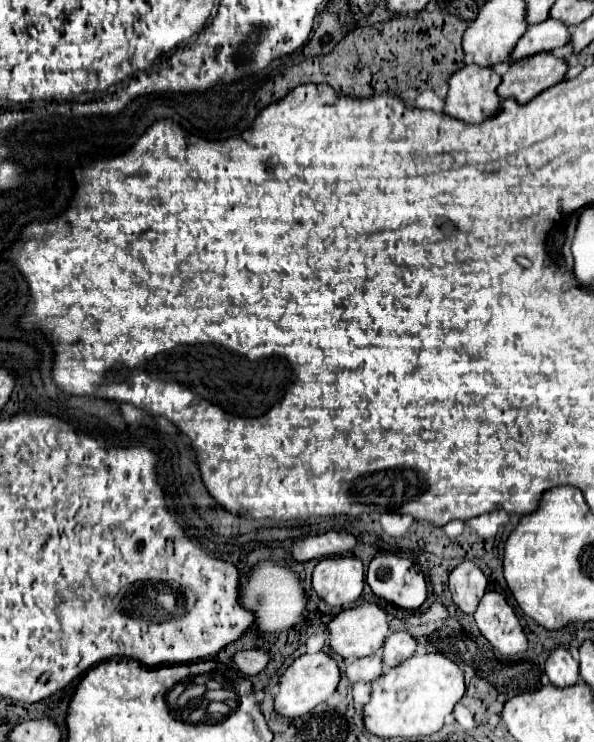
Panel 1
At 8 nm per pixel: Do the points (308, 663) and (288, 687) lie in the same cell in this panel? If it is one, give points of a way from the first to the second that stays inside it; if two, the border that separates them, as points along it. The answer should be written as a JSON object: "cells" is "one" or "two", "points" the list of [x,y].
{"cells":"one","points":[[298,672]]}

